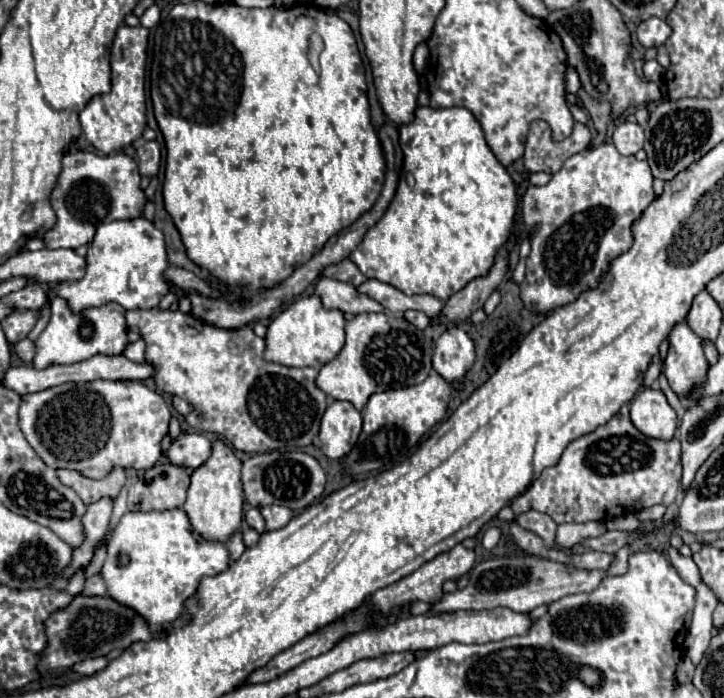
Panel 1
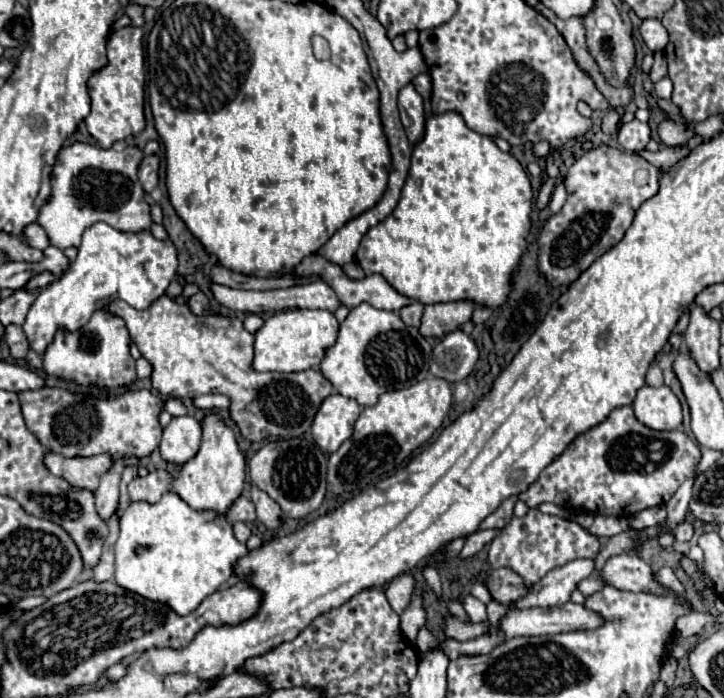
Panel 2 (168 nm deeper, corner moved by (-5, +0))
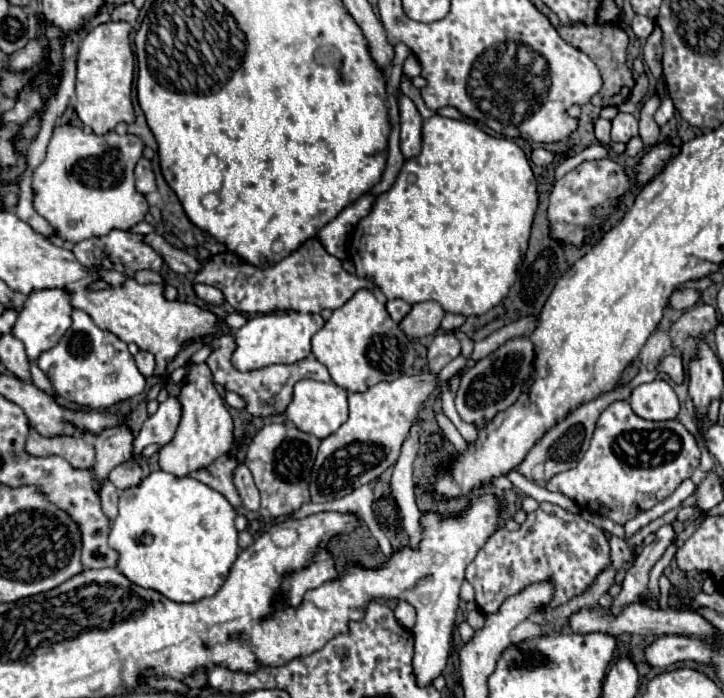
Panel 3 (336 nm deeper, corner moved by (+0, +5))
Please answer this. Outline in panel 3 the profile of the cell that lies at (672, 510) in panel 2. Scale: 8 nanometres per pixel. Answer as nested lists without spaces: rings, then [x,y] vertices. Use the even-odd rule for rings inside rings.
[[[661,526],[655,534],[655,540],[639,552],[633,568],[627,572],[627,576],[621,584],[621,592],[615,596],[615,600],[611,604],[613,612],[617,612],[617,604],[637,602],[637,598],[647,590],[649,572],[655,566],[655,562],[665,554],[665,550],[673,542],[673,538],[675,538],[673,526]]]

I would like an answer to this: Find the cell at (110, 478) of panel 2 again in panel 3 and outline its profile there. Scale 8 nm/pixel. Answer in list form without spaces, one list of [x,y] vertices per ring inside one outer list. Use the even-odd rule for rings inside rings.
[[[127,422],[119,424],[117,428],[105,428],[105,432],[95,436],[95,452],[97,452],[95,472],[99,480],[105,480],[113,466],[131,458],[133,438],[135,438],[133,430]]]

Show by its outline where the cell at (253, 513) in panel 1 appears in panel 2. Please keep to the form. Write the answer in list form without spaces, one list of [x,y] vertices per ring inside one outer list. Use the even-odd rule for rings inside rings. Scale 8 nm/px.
[[[240,497],[240,499],[232,505],[232,509],[228,511],[226,519],[228,519],[230,523],[236,523],[236,521],[246,521],[246,523],[248,523],[248,521],[256,521],[254,503],[248,501],[248,499],[244,499],[244,497]]]

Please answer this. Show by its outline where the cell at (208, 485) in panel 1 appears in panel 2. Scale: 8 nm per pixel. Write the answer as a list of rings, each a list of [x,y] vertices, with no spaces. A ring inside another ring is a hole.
[[[218,415],[206,417],[202,421],[202,449],[196,453],[194,459],[182,465],[172,485],[174,491],[192,509],[226,515],[226,509],[230,509],[230,501],[242,495],[244,479],[246,479],[246,461],[242,451],[238,449],[234,431],[228,425],[224,425]]]

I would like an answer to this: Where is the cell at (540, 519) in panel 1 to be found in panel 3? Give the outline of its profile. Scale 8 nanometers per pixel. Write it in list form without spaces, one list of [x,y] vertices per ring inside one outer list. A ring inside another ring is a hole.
[[[541,502],[519,530],[509,532],[499,528],[467,566],[465,578],[475,588],[475,602],[483,614],[497,612],[509,596],[515,596],[529,584],[553,580],[553,588],[557,588],[557,592],[553,592],[553,604],[549,604],[549,608],[541,608],[541,612],[545,612],[581,596],[605,564],[609,564],[609,540],[601,528],[583,520],[581,514],[569,512],[551,502]]]

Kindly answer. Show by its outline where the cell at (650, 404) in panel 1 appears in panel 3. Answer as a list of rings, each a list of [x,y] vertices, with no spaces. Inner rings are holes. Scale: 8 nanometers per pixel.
[[[665,380],[639,384],[629,402],[635,414],[645,420],[673,420],[679,414],[677,394]]]

